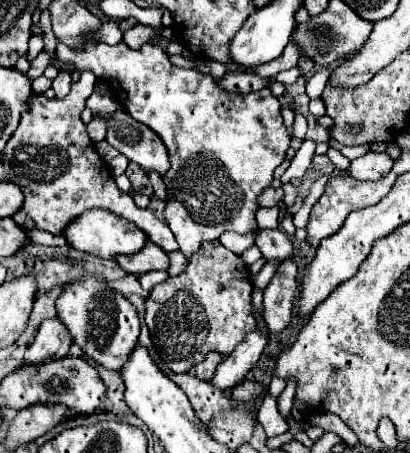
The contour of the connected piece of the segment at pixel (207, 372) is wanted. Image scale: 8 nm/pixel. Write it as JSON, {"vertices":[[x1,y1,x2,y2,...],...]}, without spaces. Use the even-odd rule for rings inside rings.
{"vertices":[[207,354,205,360,195,366,197,378,201,378,201,380,205,380,205,382,211,382,209,378,213,378,213,374,215,374,215,370,217,370,217,366,219,366,221,362,223,362,223,356,221,356,221,354]]}

